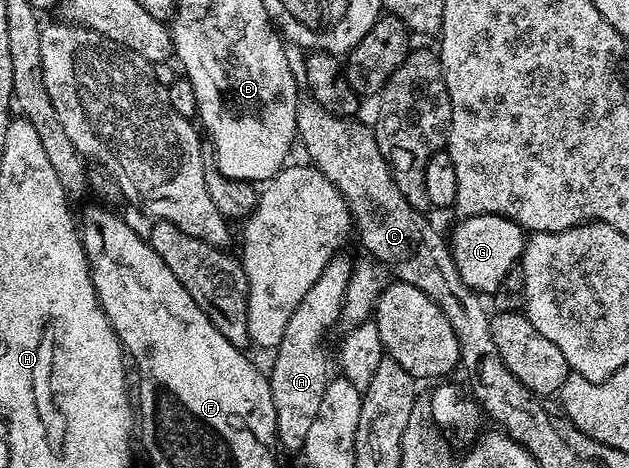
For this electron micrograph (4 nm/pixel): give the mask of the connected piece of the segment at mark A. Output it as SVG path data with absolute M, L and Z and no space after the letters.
M346 253L331 258L321 277L313 281L313 289L305 293L301 305L297 305L293 317L289 317L279 346L274 348L275 364L269 370L269 382L275 406L275 434L282 450L284 447L287 451L302 452L305 437L309 437L309 429L313 426L313 417L317 417L317 409L321 407L321 397L329 382L327 347L323 338L335 322L340 322L352 266L353 259Z

